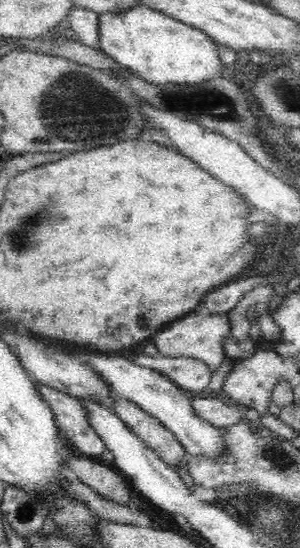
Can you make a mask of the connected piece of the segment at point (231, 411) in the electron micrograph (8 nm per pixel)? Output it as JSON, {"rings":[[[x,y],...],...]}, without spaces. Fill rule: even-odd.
{"rings":[[[214,394],[191,395],[191,404],[200,418],[217,428],[240,425],[242,422],[242,411],[236,404],[226,405]]]}

